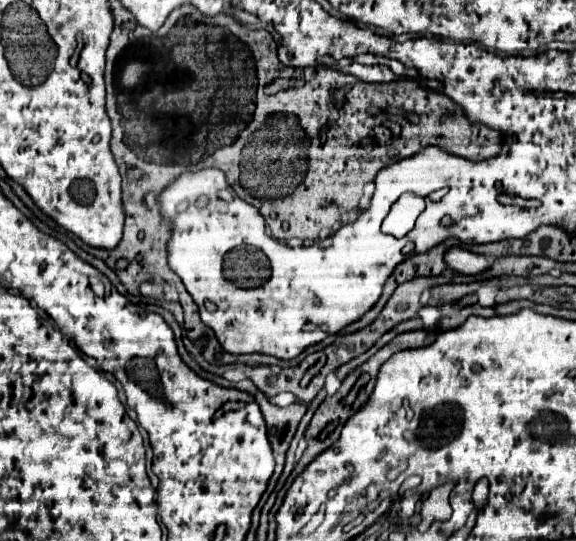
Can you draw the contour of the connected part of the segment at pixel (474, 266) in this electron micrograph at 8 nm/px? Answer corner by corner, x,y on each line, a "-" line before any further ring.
452,246
444,252
444,260
446,260
446,266
454,272
460,272
460,274
478,274
486,268
490,268
490,264
486,262
484,256
480,254
474,254
474,252
466,252
458,246

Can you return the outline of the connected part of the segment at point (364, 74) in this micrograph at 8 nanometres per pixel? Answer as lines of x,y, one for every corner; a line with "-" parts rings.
350,64
346,70
348,70
346,74
352,74
358,80
364,80
364,82
390,82
390,80
396,78
392,74
392,70
386,68
386,66
360,66
360,64

